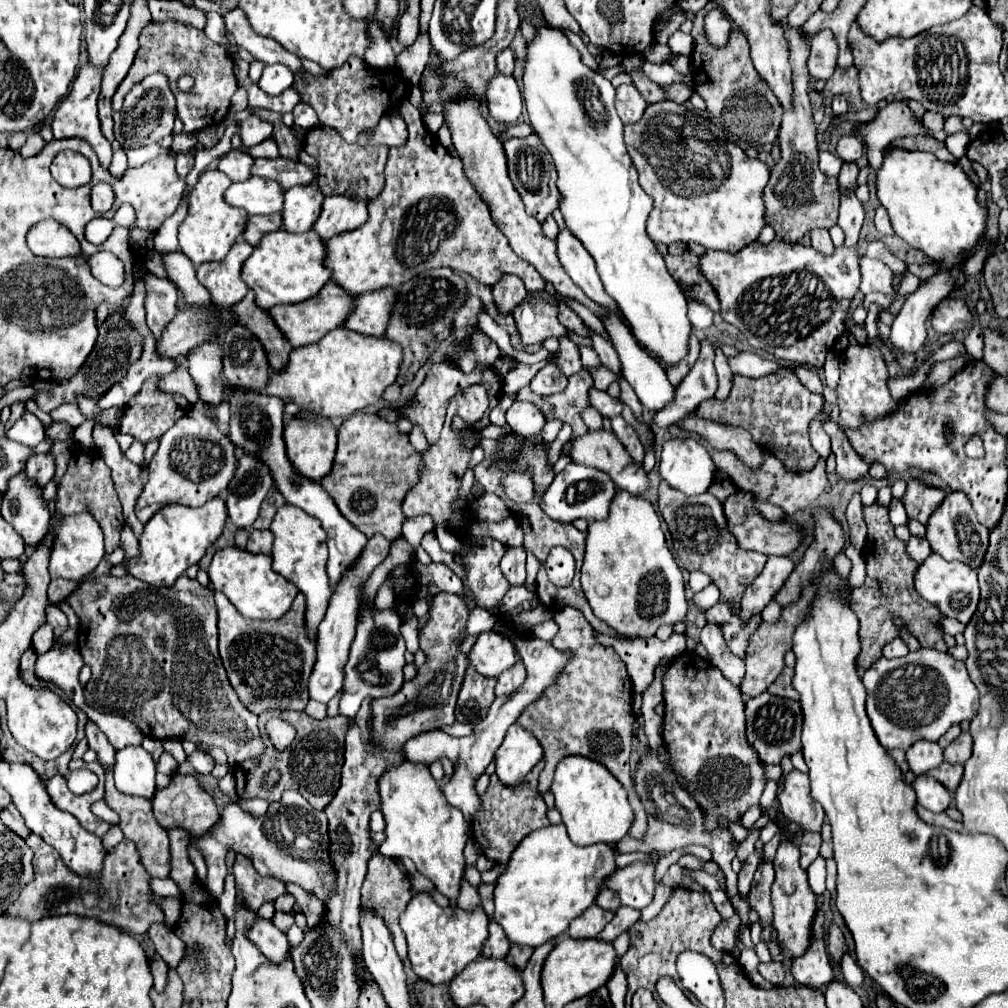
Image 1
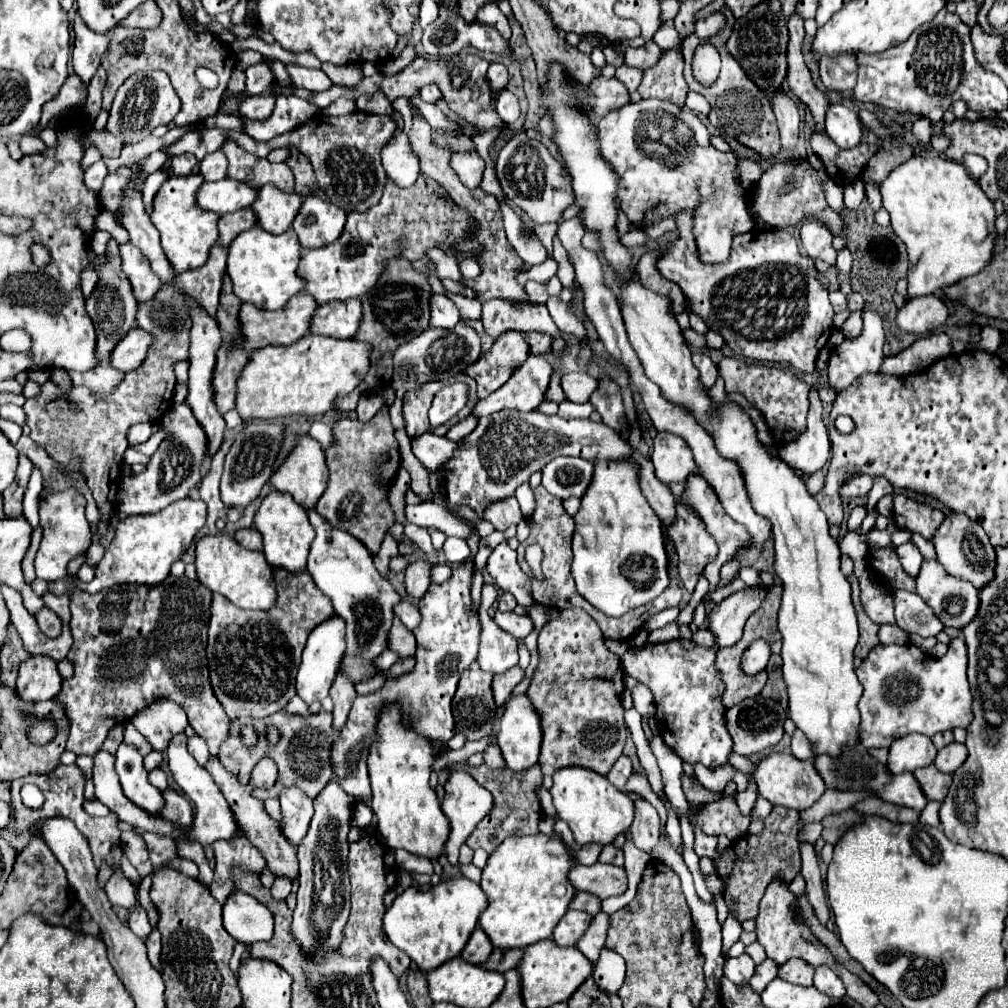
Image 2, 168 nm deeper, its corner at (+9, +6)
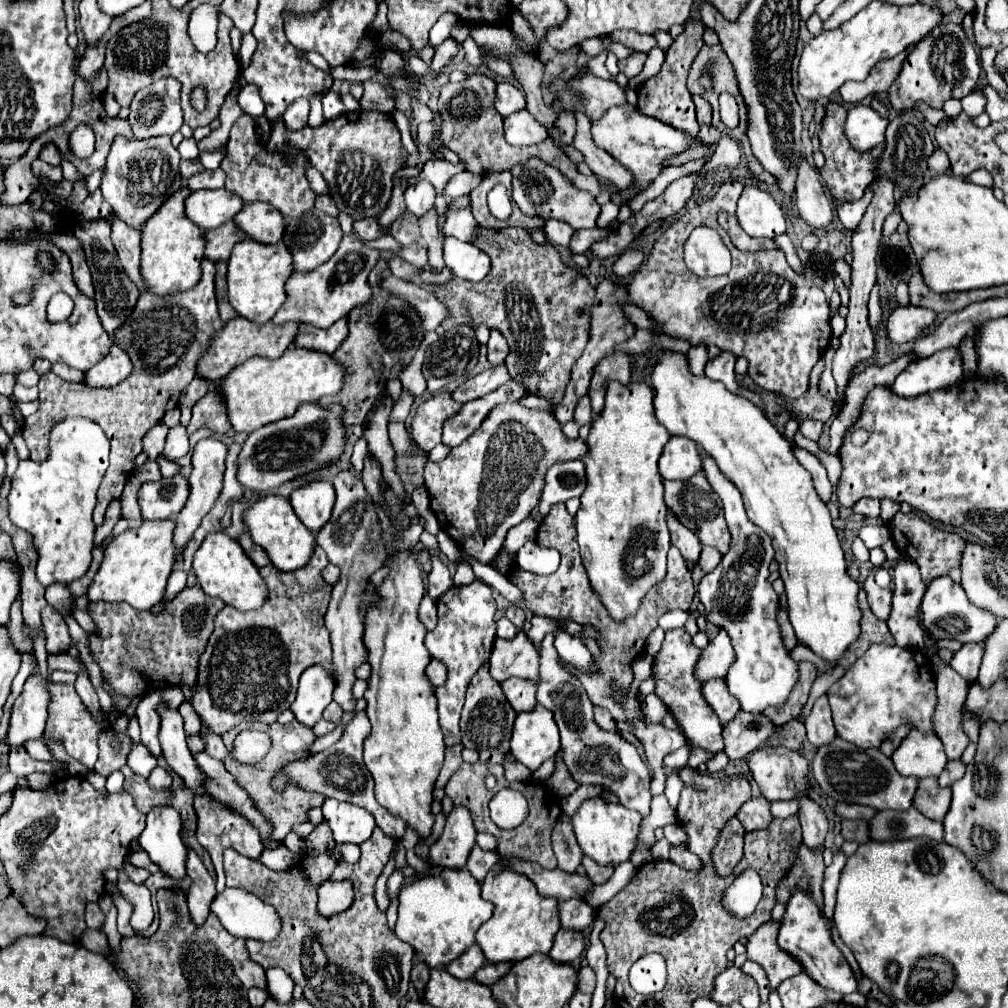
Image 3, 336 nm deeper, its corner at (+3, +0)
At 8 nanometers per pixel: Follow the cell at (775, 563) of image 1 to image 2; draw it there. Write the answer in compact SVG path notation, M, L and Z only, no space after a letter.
M758 586L734 592L714 606L714 610L708 614L708 628L714 634L718 648L734 646L742 640L744 624L748 616L762 604L764 596L766 588Z

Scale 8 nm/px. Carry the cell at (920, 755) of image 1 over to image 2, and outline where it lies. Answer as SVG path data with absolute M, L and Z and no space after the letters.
M908 734L892 742L888 754L888 770L892 774L914 772L916 768L930 766L936 758L932 740L924 734Z

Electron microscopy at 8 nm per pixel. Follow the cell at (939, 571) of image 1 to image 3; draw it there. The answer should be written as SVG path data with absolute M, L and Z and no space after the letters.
M938 576L926 588L922 600L922 622L924 628L936 638L954 638L958 642L984 642L988 634L996 628L998 620L992 612L984 612L984 608L976 608L964 594L962 586L954 582L950 576Z

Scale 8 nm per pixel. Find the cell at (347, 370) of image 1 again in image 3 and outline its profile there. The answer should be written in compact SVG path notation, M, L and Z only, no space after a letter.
M290 346L280 358L250 358L236 366L222 382L228 418L236 432L254 432L270 422L296 414L300 404L316 404L322 396L334 396L344 386L344 368L326 352L308 352L308 348Z

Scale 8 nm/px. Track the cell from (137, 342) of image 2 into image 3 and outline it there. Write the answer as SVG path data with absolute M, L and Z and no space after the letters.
M118 344L112 346L110 354L100 360L94 368L86 372L84 384L88 386L116 386L132 372L132 360L128 360L128 352L124 352Z

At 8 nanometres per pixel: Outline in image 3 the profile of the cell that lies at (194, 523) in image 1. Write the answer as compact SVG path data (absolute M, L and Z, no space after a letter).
M174 520L142 522L138 528L128 528L116 536L104 550L104 560L88 588L88 600L104 602L128 602L138 610L148 610L164 598L166 580L176 564L176 544L172 544Z

